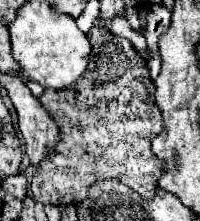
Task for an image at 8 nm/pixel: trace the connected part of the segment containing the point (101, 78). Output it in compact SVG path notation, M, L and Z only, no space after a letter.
M92 27L88 39L92 43L92 55L84 77L64 91L46 89L40 97L40 103L48 109L50 115L54 115L54 121L60 129L60 143L32 175L32 199L42 205L76 205L86 197L88 187L100 179L118 179L144 199L152 199L160 179L160 161L150 151L150 139L160 133L162 115L152 99L154 83L148 77L146 61L136 55L134 47L126 39L112 35L100 27Z

